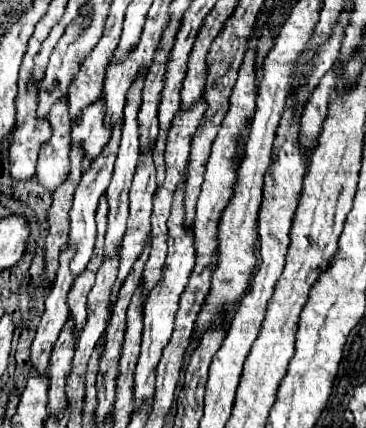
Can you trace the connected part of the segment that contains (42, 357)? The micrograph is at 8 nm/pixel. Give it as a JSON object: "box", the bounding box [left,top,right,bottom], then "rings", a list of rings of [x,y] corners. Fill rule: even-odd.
{"box":[32,244,76,370],"rings":[[[68,244],[60,254],[60,268],[58,268],[54,286],[46,298],[46,310],[42,314],[42,322],[36,330],[36,338],[32,344],[32,366],[38,370],[48,368],[48,360],[50,360],[50,352],[54,348],[54,342],[58,340],[58,334],[60,334],[62,326],[66,324],[66,318],[70,316],[66,296],[68,296],[68,290],[72,288],[72,282],[74,282],[74,274],[70,270],[70,262],[74,258],[74,252],[76,252],[74,246]]]}

